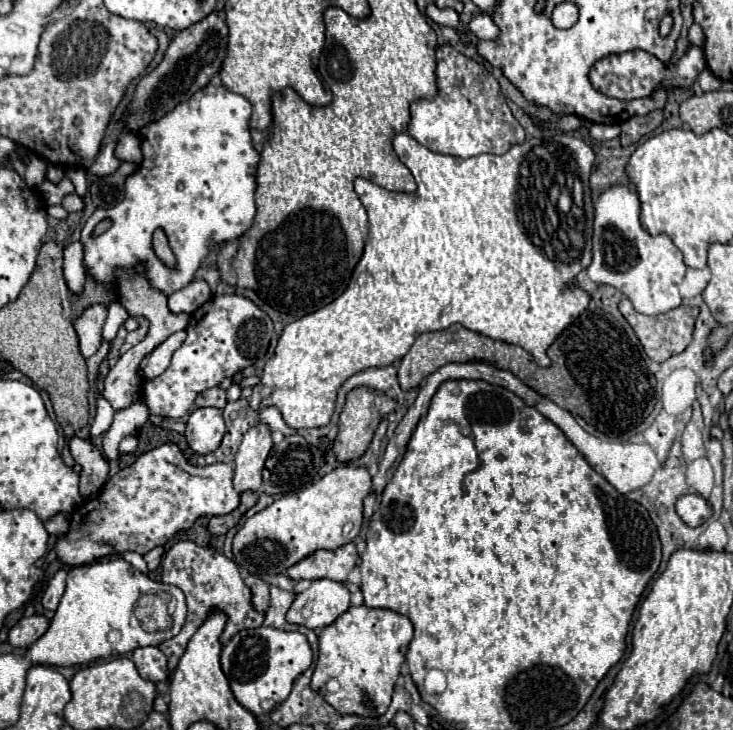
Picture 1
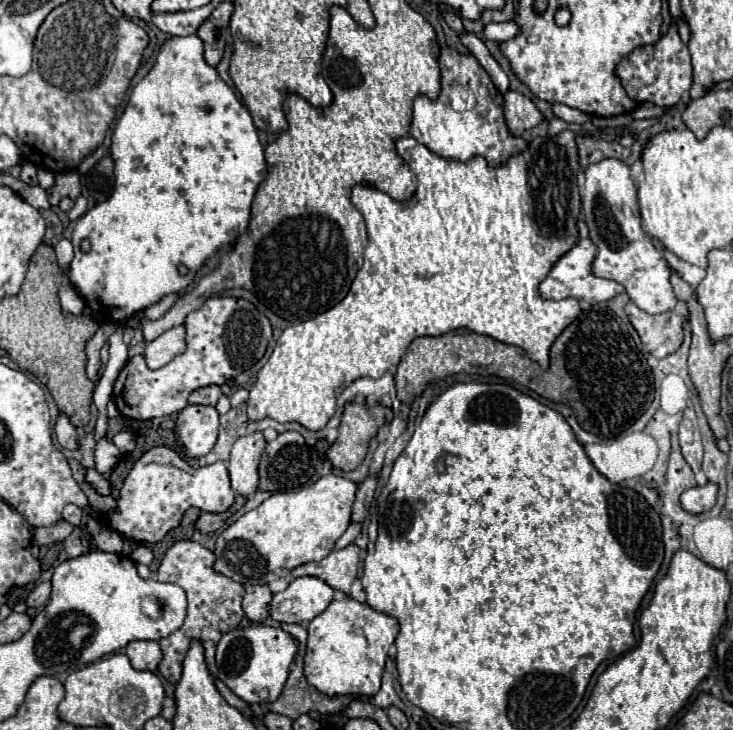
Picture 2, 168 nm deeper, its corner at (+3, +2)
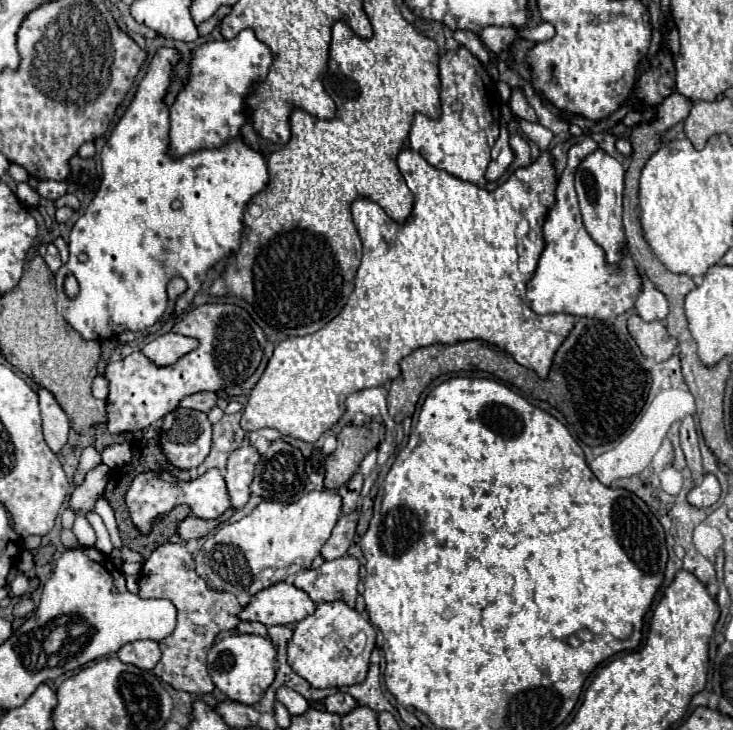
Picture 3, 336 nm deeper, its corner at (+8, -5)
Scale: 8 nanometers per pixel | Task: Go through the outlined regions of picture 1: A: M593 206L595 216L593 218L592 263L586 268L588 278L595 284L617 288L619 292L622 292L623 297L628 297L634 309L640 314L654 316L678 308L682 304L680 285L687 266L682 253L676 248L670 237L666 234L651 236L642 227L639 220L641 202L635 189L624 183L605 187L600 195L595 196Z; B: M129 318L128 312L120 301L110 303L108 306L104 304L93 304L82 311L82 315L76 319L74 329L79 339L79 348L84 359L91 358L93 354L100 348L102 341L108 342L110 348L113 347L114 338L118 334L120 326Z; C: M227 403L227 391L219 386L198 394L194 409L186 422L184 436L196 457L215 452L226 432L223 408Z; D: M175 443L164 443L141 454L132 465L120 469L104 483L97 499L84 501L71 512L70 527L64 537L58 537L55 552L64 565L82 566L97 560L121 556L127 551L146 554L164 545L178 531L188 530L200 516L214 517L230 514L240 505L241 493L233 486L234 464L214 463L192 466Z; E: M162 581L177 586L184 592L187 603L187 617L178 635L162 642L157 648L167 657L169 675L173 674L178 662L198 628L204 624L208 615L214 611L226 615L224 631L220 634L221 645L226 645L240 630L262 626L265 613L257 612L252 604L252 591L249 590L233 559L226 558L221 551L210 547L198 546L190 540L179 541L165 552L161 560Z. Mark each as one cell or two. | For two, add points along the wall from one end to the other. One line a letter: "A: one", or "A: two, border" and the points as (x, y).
A: one
B: two, border (107, 306), (107, 314), (102, 326), (103, 339)
C: two, border (194, 407), (213, 406), (222, 410)
D: one
E: one

